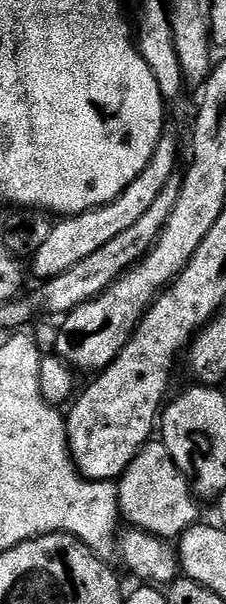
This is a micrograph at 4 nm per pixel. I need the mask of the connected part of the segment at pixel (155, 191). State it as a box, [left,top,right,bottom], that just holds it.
[32,131,178,281]

